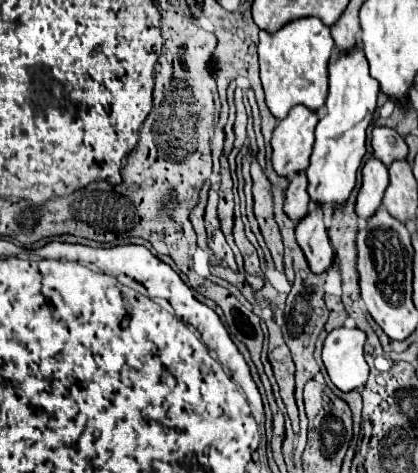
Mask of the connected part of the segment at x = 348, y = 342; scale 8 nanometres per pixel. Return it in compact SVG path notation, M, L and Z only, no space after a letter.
M337 328L323 342L321 360L331 382L341 392L361 390L367 384L369 366L365 362L365 332L359 328Z

